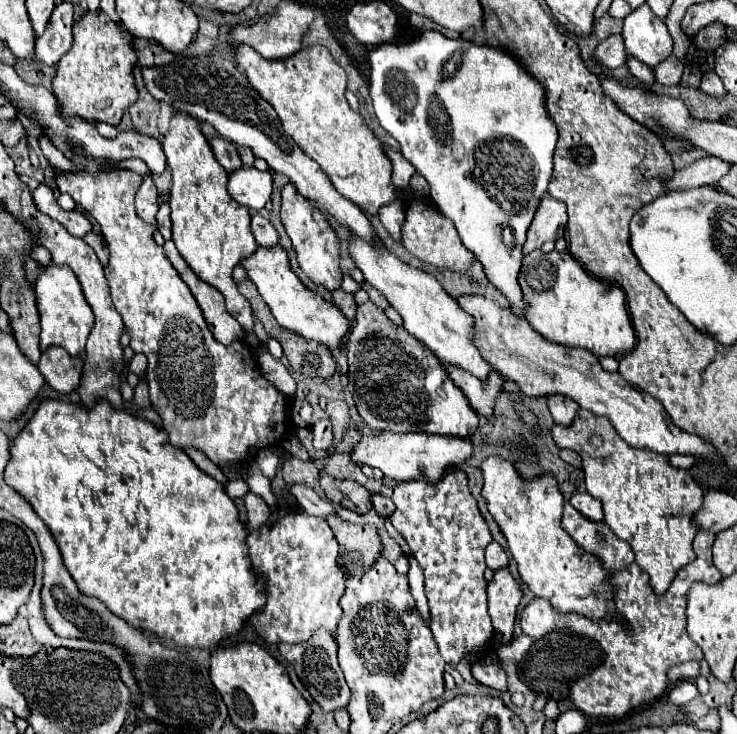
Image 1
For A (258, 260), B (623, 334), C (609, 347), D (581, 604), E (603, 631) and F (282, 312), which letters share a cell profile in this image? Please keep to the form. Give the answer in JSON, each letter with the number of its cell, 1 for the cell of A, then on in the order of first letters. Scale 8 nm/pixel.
{"A":1,"B":2,"C":2,"D":3,"E":4,"F":1}

